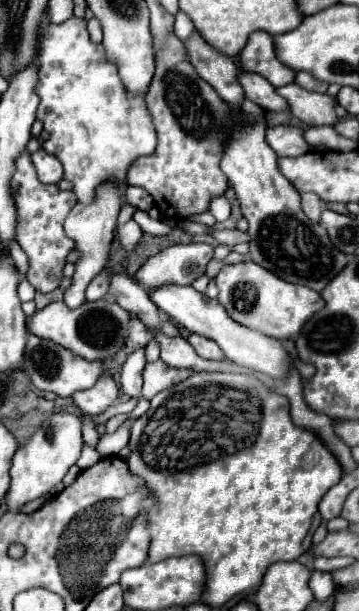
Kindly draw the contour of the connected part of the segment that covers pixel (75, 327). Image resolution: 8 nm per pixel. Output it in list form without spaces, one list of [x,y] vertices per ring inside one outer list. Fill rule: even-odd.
[[[96,300],[86,302],[78,308],[68,308],[64,302],[52,302],[44,310],[38,310],[26,324],[28,332],[52,340],[66,350],[72,350],[74,354],[86,358],[86,360],[106,360],[118,354],[118,350],[128,340],[128,328],[130,328],[130,312],[122,310],[118,304]]]

